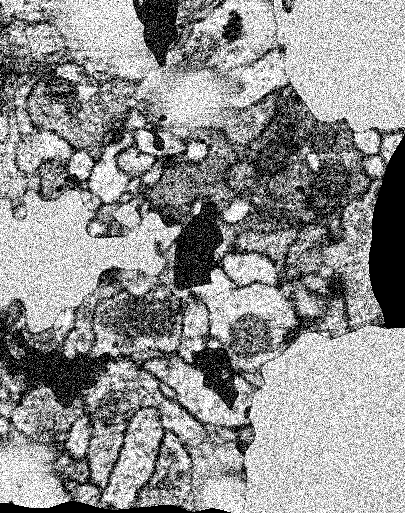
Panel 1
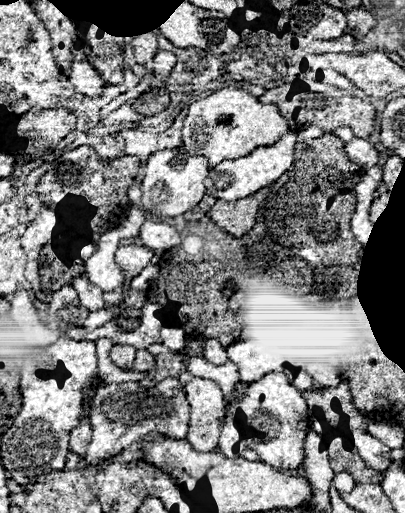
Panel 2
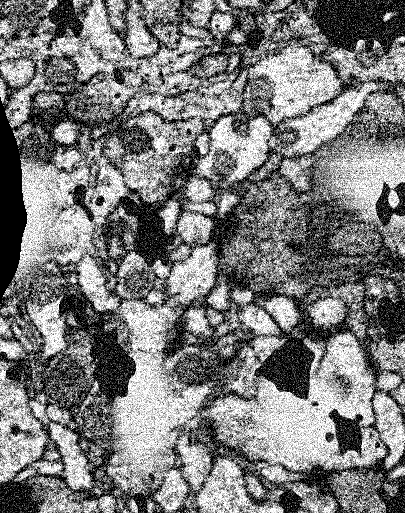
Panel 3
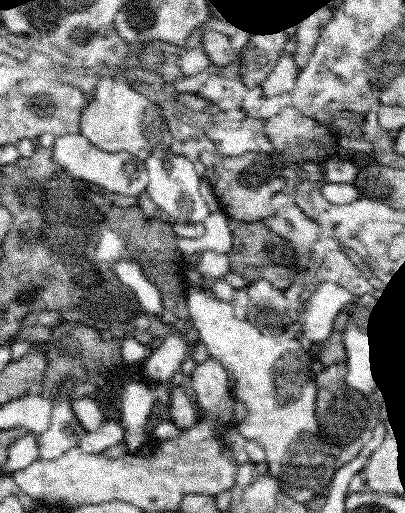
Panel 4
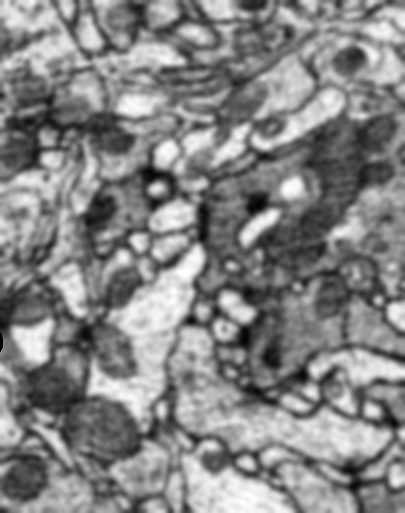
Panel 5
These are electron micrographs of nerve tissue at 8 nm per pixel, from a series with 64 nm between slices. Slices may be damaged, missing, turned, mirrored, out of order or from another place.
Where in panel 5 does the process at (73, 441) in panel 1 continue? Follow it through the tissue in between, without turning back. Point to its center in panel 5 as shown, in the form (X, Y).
(175, 491)

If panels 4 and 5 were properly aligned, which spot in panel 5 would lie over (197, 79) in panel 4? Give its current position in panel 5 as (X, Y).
(189, 50)

